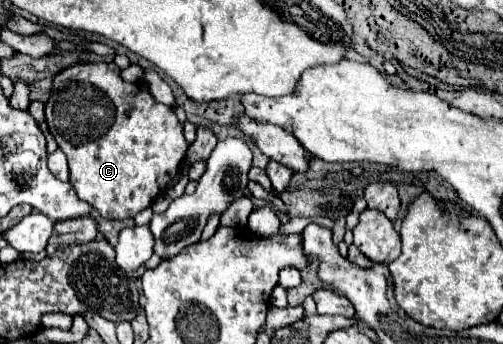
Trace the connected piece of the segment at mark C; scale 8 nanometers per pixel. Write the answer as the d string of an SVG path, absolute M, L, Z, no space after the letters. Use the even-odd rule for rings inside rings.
M114 62L74 64L58 72L50 100L46 102L46 124L56 138L58 148L68 156L70 184L76 194L108 220L134 218L140 210L148 208L160 194L164 194L188 150L174 108L156 102L144 82L124 82L120 78L120 68Z

